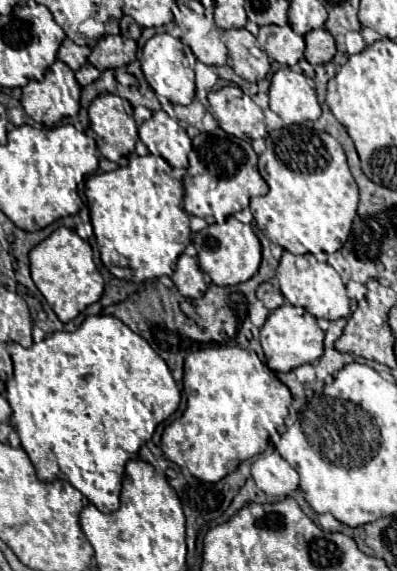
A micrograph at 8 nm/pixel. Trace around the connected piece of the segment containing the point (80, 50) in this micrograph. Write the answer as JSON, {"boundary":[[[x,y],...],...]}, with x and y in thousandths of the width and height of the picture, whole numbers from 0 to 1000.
{"boundary":[[[164,68],[164,72],[154,75],[154,82],[149,82],[144,100],[149,100],[149,107],[159,107],[164,114],[174,114],[174,121],[194,124],[194,121],[219,107],[224,93],[229,93],[229,86],[224,86],[219,79],[204,82],[204,79],[189,79],[179,68]]]}

